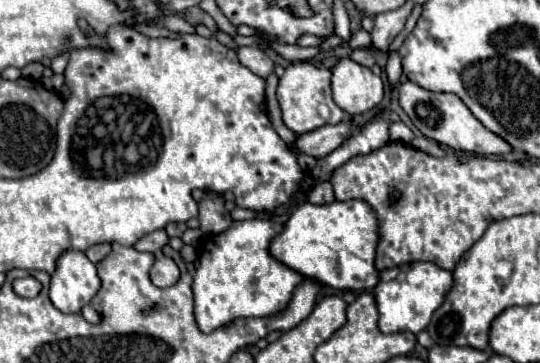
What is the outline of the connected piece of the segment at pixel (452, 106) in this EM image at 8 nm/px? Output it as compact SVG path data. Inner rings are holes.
M411 81L403 83L399 87L399 105L401 109L409 115L413 125L429 139L435 139L439 145L447 145L455 151L463 153L473 153L479 157L489 157L489 155L507 155L511 153L511 147L507 141L485 129L477 117L467 109L467 105L453 93L433 93L427 91Z

